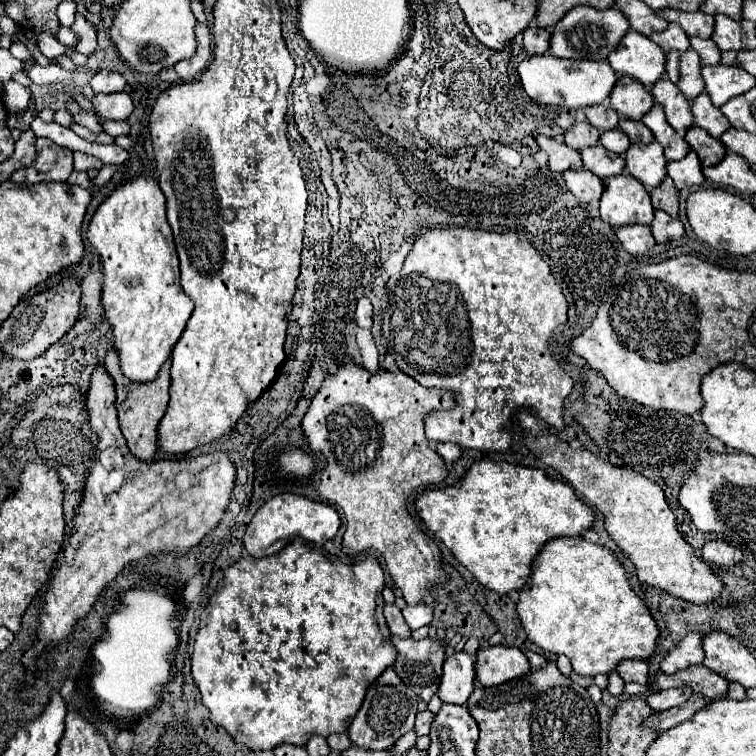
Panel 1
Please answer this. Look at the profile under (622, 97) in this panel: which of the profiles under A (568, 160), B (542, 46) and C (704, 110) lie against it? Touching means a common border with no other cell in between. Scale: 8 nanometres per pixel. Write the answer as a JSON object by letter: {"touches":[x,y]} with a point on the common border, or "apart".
{"A":"apart","B":"apart","C":"apart"}

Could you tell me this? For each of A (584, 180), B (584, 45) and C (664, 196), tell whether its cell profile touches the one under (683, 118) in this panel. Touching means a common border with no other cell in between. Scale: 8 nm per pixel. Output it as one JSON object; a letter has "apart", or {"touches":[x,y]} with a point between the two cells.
{"A":"apart","B":"apart","C":"apart"}

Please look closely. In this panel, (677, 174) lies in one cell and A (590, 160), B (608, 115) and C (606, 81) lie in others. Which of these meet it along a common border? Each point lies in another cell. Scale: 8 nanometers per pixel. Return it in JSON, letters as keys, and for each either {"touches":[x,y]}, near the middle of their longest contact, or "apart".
{"A":"apart","B":"apart","C":"apart"}

